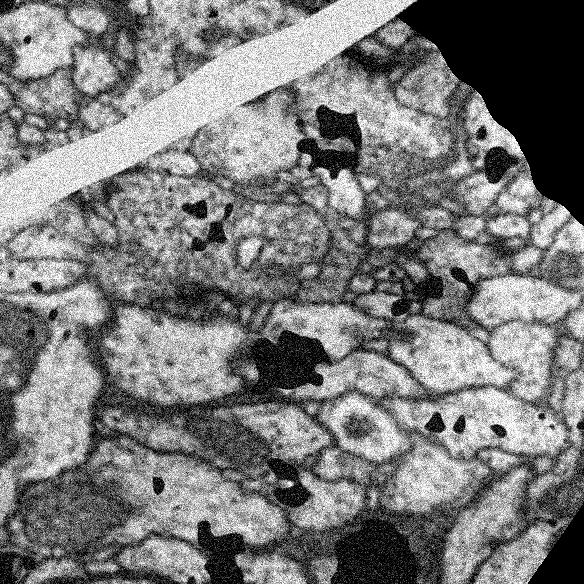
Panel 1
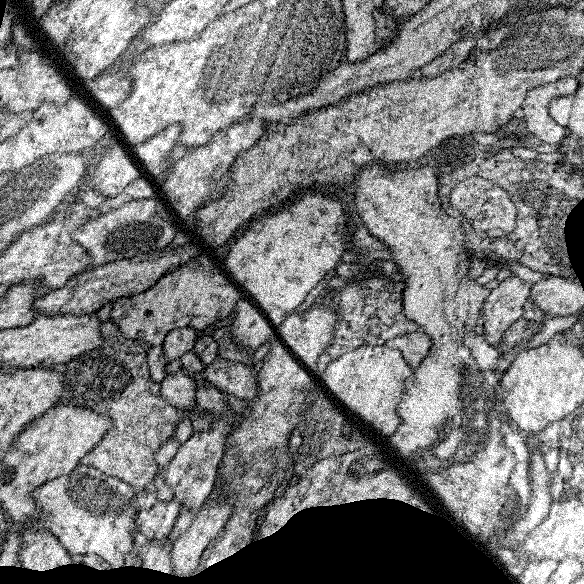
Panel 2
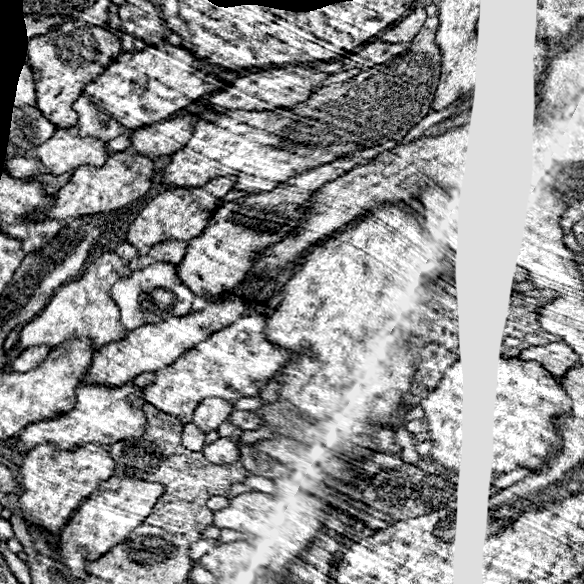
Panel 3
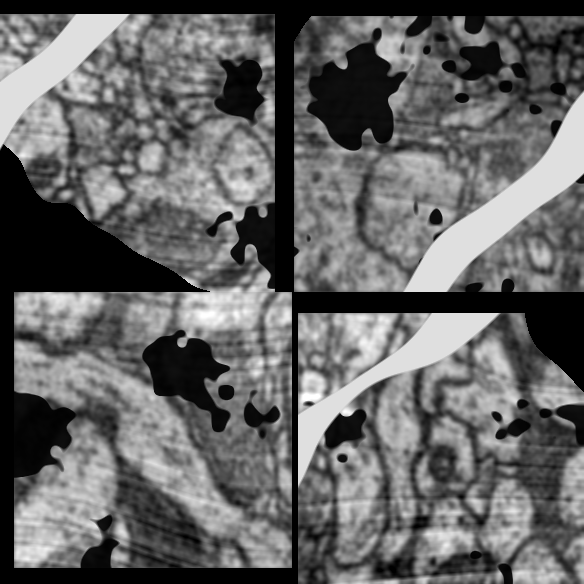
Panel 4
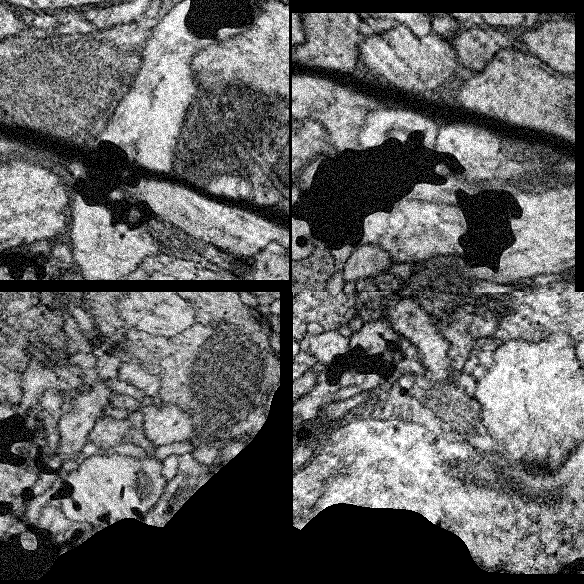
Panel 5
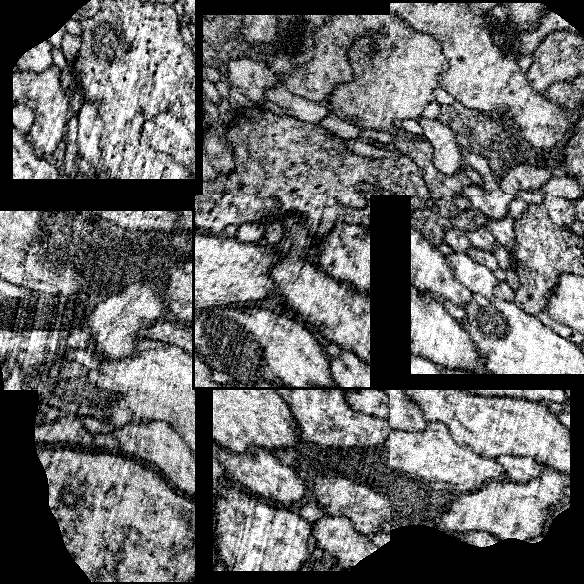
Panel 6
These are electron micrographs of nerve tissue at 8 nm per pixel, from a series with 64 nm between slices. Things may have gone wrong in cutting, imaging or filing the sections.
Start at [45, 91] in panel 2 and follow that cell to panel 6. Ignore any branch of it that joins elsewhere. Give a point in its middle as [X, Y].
[335, 533]

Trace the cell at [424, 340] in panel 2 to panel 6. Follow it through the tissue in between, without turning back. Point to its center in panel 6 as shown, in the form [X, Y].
[295, 104]

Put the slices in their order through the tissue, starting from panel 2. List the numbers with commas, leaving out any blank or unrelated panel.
2, 3, 5, 4, 1, 6

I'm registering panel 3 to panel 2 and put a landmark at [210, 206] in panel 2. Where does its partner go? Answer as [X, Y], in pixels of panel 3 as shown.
[258, 246]

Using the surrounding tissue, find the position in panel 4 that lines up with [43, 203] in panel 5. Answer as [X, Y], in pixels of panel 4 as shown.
[46, 312]

